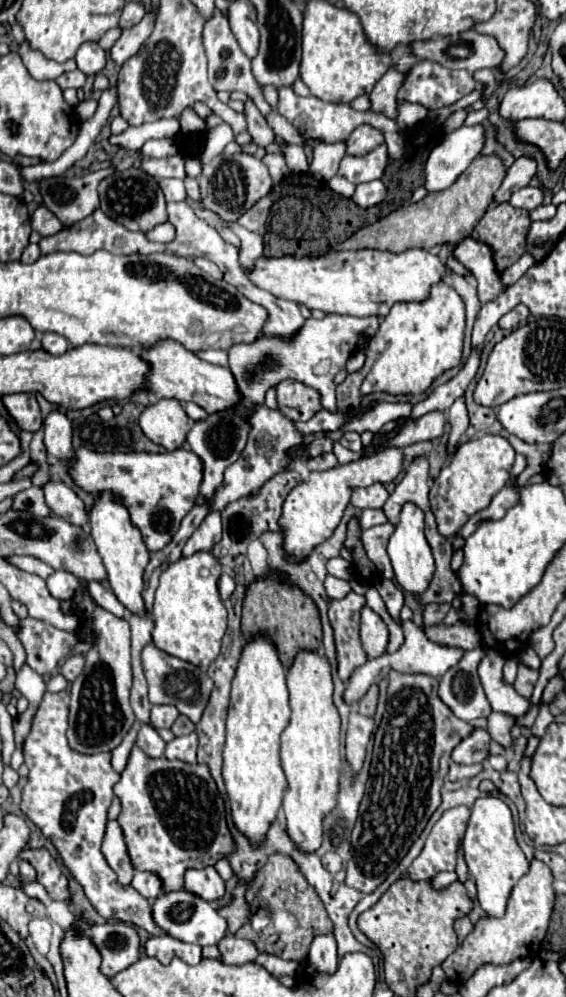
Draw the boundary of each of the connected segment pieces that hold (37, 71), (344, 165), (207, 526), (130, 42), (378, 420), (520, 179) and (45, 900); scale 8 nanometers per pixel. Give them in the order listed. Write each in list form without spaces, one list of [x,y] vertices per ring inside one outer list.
[[[26,42],[20,44],[18,48],[18,54],[24,62],[24,66],[28,68],[28,72],[36,78],[36,80],[54,80],[58,78],[60,74],[68,72],[68,70],[76,70],[76,62],[74,60],[68,60],[64,64],[58,64],[54,60],[46,60],[40,52],[32,50]]]
[[[380,144],[376,150],[364,156],[344,156],[340,162],[338,174],[350,180],[352,184],[362,184],[376,180],[384,174],[384,168],[388,166],[388,150],[384,144]]]
[[[210,510],[202,520],[202,524],[196,528],[196,532],[190,536],[190,540],[186,542],[182,554],[192,556],[194,552],[200,552],[200,550],[212,550],[212,546],[220,542],[220,536],[222,536],[220,510]]]
[[[146,14],[142,22],[138,22],[136,26],[132,26],[128,30],[124,30],[122,36],[116,40],[116,44],[110,48],[110,58],[116,64],[124,64],[128,58],[132,58],[134,54],[138,54],[138,50],[142,48],[142,44],[152,34],[154,20],[156,20],[156,14]]]
[[[382,402],[382,404],[376,404],[370,412],[362,414],[362,416],[354,416],[352,420],[344,422],[344,426],[340,426],[340,430],[326,432],[326,436],[332,438],[332,440],[340,440],[342,434],[350,432],[350,430],[354,430],[358,434],[362,434],[362,432],[376,434],[386,422],[410,416],[410,410],[412,410],[410,404],[388,404],[388,402]]]
[[[522,156],[522,158],[514,160],[514,164],[508,168],[508,174],[506,174],[502,186],[500,186],[498,192],[494,194],[494,202],[496,202],[496,204],[508,202],[508,198],[510,198],[516,190],[520,190],[520,188],[524,188],[524,186],[530,184],[530,180],[532,180],[534,174],[536,174],[536,162],[534,162],[532,158]]]
[[[32,882],[32,884],[26,884],[24,886],[24,892],[30,896],[30,898],[36,898],[36,900],[40,900],[44,906],[48,906],[52,900],[50,900],[50,896],[48,896],[48,892],[44,890],[44,886],[42,884],[38,884],[38,882]]]

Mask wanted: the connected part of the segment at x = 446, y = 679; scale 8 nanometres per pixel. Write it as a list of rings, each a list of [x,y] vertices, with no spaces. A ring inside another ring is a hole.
[[[484,646],[466,652],[462,660],[440,678],[440,688],[438,688],[440,700],[460,720],[466,722],[474,718],[486,718],[492,712],[490,702],[486,700],[484,688],[476,674],[478,662],[484,658],[484,654],[486,654]]]

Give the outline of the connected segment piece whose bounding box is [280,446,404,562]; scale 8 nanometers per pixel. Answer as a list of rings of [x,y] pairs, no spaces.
[[[386,448],[384,452],[364,456],[356,462],[350,462],[346,466],[336,466],[326,472],[310,472],[306,482],[300,482],[294,486],[284,500],[282,516],[280,516],[280,532],[282,532],[282,548],[286,556],[292,556],[296,562],[302,562],[318,544],[322,544],[326,538],[332,536],[336,526],[340,524],[340,516],[344,514],[350,494],[358,486],[370,486],[374,482],[388,484],[396,480],[396,476],[404,468],[404,456],[400,448]]]

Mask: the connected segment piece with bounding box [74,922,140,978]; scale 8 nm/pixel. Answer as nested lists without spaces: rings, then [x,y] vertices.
[[[104,922],[74,926],[78,934],[88,936],[102,956],[102,974],[112,978],[140,958],[140,938],[124,922]]]

